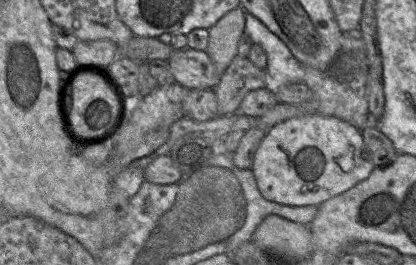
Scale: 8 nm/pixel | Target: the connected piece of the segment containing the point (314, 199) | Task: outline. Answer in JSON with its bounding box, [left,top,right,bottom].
[251,114,375,207]

